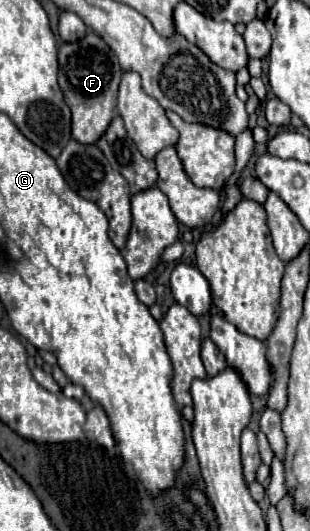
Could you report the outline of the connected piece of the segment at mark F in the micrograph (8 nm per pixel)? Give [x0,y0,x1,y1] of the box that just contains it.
[58,33,122,145]

